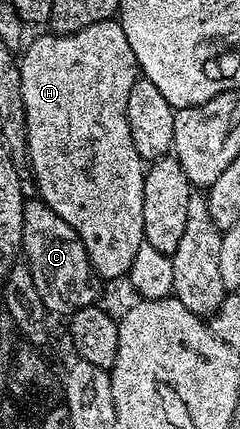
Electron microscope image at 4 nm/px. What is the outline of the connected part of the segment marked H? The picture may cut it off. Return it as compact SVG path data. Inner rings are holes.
M114 19L75 33L49 36L29 42L20 57L28 157L42 169L39 194L76 231L90 257L90 268L99 278L125 277L144 243L144 162L132 143L126 118L128 91L140 77L136 55L128 47L128 35Z

